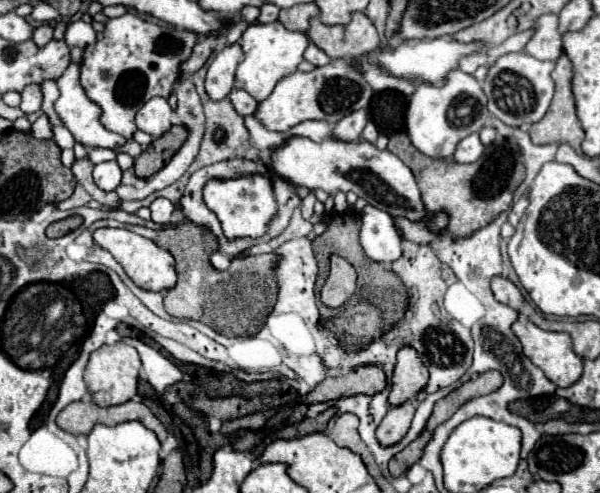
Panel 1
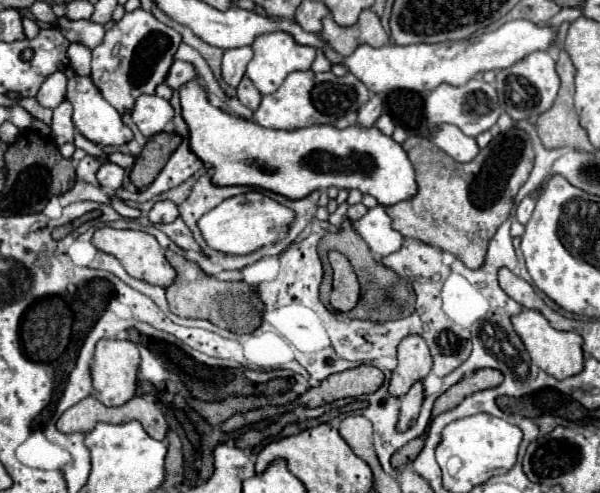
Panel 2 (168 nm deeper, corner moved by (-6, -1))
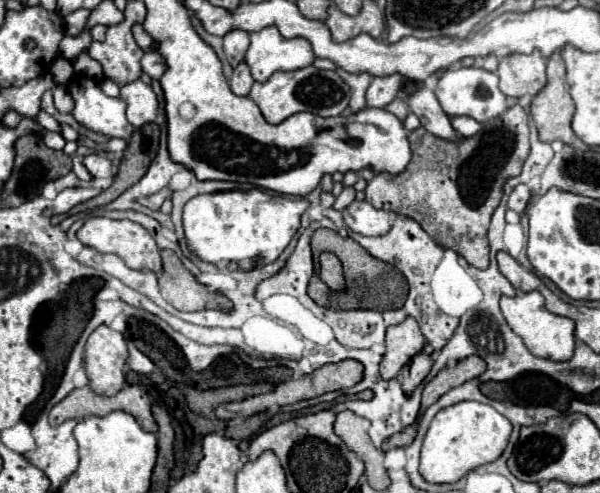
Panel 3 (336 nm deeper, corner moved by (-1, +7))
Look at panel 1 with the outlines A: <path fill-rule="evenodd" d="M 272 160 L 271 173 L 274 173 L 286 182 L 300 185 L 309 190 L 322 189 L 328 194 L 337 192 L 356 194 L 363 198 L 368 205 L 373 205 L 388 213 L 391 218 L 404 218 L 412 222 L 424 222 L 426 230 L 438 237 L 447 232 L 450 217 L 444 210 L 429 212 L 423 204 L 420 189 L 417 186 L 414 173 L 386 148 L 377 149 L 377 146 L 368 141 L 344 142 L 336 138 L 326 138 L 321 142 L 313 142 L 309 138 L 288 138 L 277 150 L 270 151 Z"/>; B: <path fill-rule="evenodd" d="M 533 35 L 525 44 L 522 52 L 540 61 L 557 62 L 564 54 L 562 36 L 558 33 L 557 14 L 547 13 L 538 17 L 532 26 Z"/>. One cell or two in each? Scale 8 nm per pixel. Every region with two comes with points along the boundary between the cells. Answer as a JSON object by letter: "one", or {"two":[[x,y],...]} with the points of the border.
{"A":"one","B":"one"}

